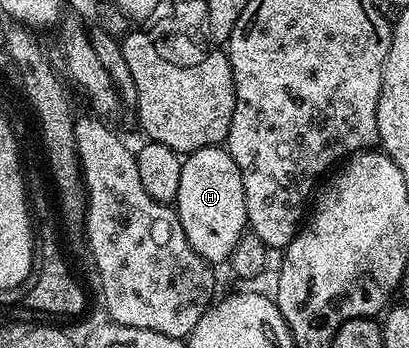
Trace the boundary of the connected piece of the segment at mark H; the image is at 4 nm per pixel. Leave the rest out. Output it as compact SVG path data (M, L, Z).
M206 146L183 158L181 185L177 188L173 209L181 220L181 228L185 228L185 240L189 240L197 256L212 264L230 259L248 224L241 172L226 148Z

